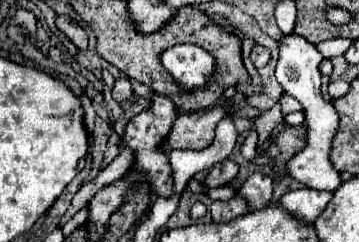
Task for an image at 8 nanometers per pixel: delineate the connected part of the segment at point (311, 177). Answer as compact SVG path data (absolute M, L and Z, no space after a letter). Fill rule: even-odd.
M298 34L282 36L278 48L280 48L280 58L276 64L276 78L282 84L284 92L294 96L304 106L304 116L306 116L304 126L308 126L306 146L300 152L296 152L290 160L286 160L286 174L296 182L304 184L306 188L334 192L342 180L340 174L336 174L336 168L332 168L330 164L330 148L332 148L332 136L336 136L336 128L340 124L340 116L336 108L330 102L326 102L320 94L320 80L322 80L320 62L324 60L324 56L316 50L316 46L312 46Z

